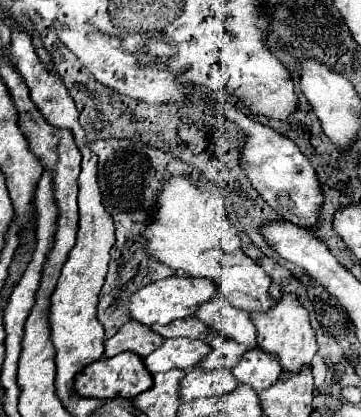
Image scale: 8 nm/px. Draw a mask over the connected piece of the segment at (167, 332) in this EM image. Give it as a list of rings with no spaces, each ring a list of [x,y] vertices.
[[[189,316],[189,318],[183,318],[183,320],[175,320],[167,326],[151,326],[153,332],[157,332],[159,336],[163,338],[177,338],[177,336],[187,336],[187,338],[199,338],[203,340],[209,332],[209,328],[197,320],[195,316]]]

